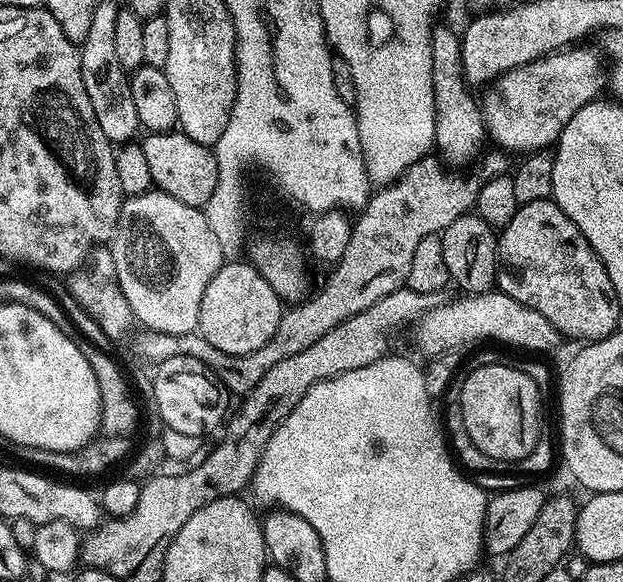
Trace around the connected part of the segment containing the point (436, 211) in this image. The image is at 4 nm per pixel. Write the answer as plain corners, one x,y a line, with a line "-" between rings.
427,156
409,166
405,173
398,178
398,181
379,189
378,195
375,198
373,195
366,205
361,207
359,214
362,215
353,219
348,244
344,248
341,258
333,263
331,270
334,271
331,272
330,279
323,284
322,291
315,298
313,296
307,297
293,308
287,309
282,315
276,332
272,332
272,340
268,340
268,344
256,348
256,352
229,354
228,352
220,352
220,348
208,344
208,340
204,340
204,336
197,332
193,334
169,334
168,332
156,332
142,328
139,329
139,334
134,338
135,356
143,358
144,361
151,362
151,364
172,360
172,356
191,358
199,362
203,371
209,372
214,381
229,391
231,395
234,393
238,394
237,396
245,396
248,392
252,392
252,388
256,388
256,384
260,384
262,377
268,373
268,368
280,364
280,360
288,360
288,356
296,356
296,352
304,352
304,348
312,348
312,344
316,344
316,340
320,340
320,336
332,332
332,328
336,328
344,320
372,308
372,304
384,300
384,296
403,289
406,286
408,268
412,266
412,255
416,252
416,244
420,244
420,240
424,240
424,236
441,235
442,231
448,228
448,224
452,224
452,220
456,220
461,214
471,213
476,202
472,190
469,190
464,183
453,178
452,175
445,174
445,172
450,172
443,169
437,161
434,163
431,160
433,159

